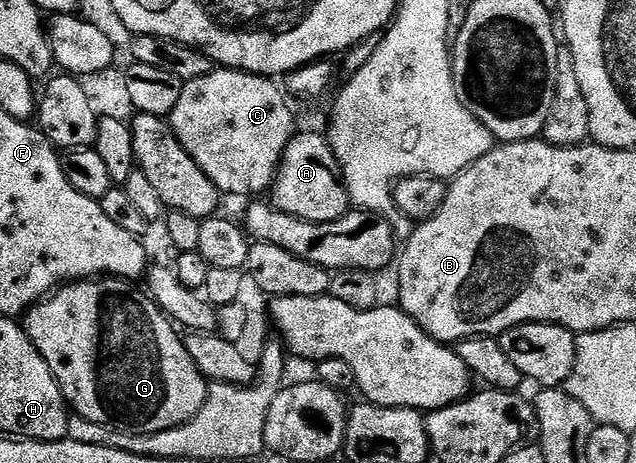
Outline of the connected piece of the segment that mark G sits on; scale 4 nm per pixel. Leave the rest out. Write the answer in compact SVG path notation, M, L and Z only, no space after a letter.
M101 275L99 278L69 282L57 287L47 298L33 304L23 317L22 327L28 333L30 342L34 342L38 354L42 354L46 366L50 366L65 400L68 402L69 409L75 415L89 419L90 422L111 425L115 429L133 432L135 435L152 435L155 432L180 427L194 419L207 400L210 384L198 370L198 366L194 366L194 358L190 358L184 340L182 336L179 336L181 333L178 331L177 325L164 315L164 311L153 302L152 297L148 295L143 287L136 287L140 286L137 286L131 280L122 280L119 276Z

